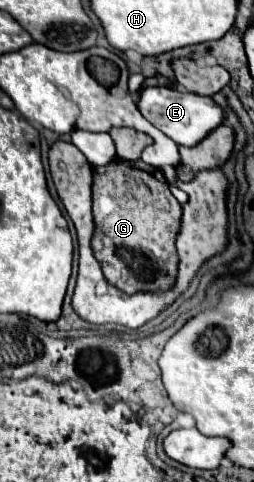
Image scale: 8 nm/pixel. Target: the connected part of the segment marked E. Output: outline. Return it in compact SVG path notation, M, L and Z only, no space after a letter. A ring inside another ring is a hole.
M147 87L141 93L137 107L149 123L153 123L157 129L167 133L177 145L183 147L193 147L195 143L199 143L199 139L203 139L203 135L207 137L225 119L223 109L211 97L191 95L187 91L169 89L169 87Z

